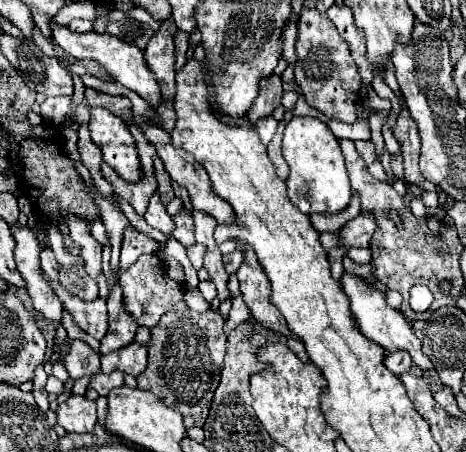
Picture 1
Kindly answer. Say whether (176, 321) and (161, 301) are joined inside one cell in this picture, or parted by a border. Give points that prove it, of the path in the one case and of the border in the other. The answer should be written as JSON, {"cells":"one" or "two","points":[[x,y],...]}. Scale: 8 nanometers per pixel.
{"cells":"two","points":[[151,331],[157,326],[157,323],[169,311],[185,312],[189,309]]}

